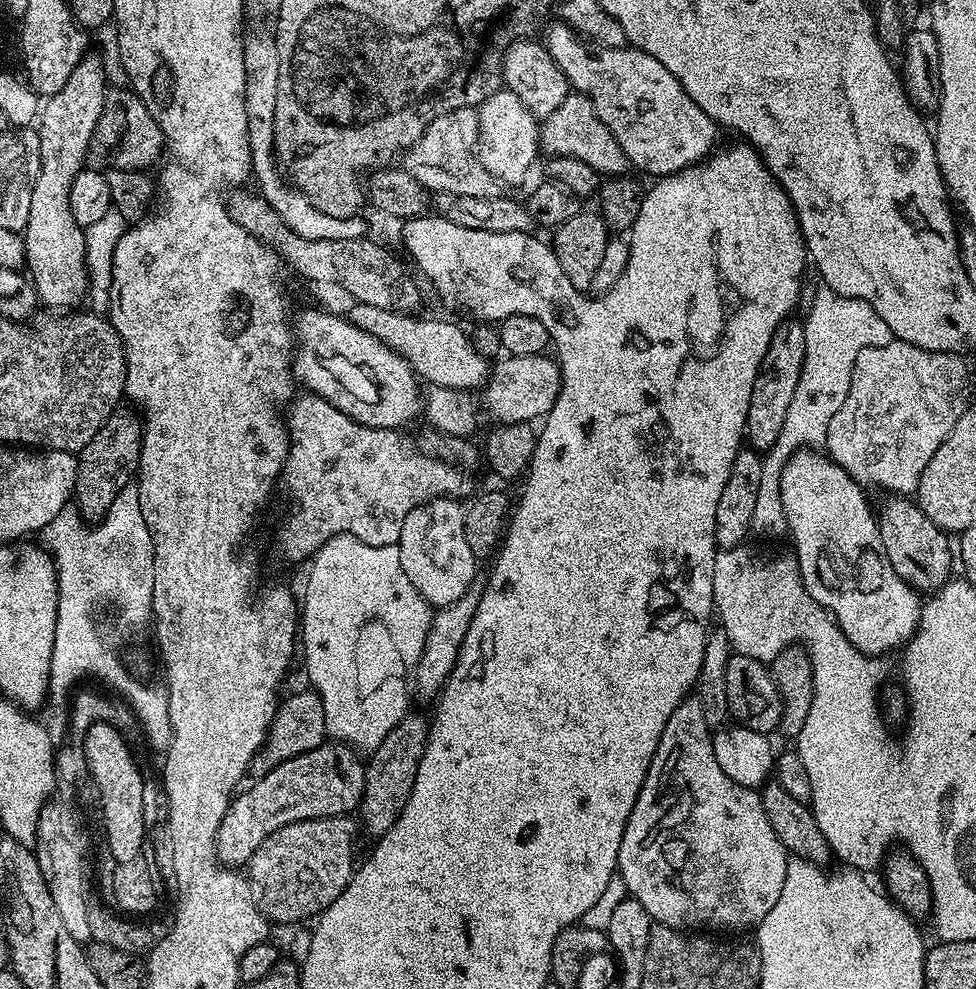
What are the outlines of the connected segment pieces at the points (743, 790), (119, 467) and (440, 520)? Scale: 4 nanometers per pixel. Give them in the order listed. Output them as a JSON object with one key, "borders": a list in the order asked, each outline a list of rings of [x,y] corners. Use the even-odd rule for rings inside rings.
{"borders":[[[[699,699],[683,700],[674,710],[674,714],[670,714],[670,719],[666,721],[666,730],[662,730],[658,750],[654,750],[650,770],[642,782],[638,802],[634,802],[634,810],[626,822],[626,830],[622,834],[622,846],[618,850],[616,867],[618,875],[622,877],[629,890],[631,899],[642,902],[642,906],[646,906],[646,914],[650,914],[650,918],[655,923],[681,930],[703,930],[708,934],[744,932],[747,928],[749,930],[755,929],[762,922],[762,918],[766,918],[766,914],[770,914],[770,910],[774,910],[774,902],[778,902],[778,894],[782,894],[782,886],[786,882],[786,866],[790,854],[782,846],[782,842],[778,842],[778,834],[774,834],[774,826],[770,826],[770,821],[766,819],[766,810],[762,810],[759,791],[734,782],[718,766],[712,745],[713,733],[713,729],[707,724],[704,707]]],[[[119,412],[109,416],[98,434],[94,434],[94,438],[90,438],[90,442],[86,442],[86,446],[78,454],[74,500],[80,515],[88,522],[99,522],[107,516],[123,493],[120,491],[127,484],[129,487],[140,466],[141,421],[135,415],[132,417]]],[[[437,496],[412,508],[402,522],[400,535],[400,561],[406,578],[410,578],[416,592],[433,609],[440,609],[457,602],[473,587],[478,558],[466,542],[464,508],[455,499]]]]}

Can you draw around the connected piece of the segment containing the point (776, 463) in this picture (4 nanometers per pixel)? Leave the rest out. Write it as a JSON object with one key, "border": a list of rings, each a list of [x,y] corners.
{"border":[[[819,287],[812,300],[807,318],[804,318],[805,358],[801,377],[798,378],[794,398],[786,410],[782,432],[772,448],[762,456],[758,499],[754,501],[753,533],[769,532],[776,536],[785,531],[784,507],[780,497],[780,475],[786,462],[801,450],[820,450],[826,445],[826,430],[830,418],[838,414],[846,394],[850,394],[850,374],[854,370],[854,358],[870,346],[886,346],[894,339],[890,326],[862,299],[838,296],[829,288]]]}

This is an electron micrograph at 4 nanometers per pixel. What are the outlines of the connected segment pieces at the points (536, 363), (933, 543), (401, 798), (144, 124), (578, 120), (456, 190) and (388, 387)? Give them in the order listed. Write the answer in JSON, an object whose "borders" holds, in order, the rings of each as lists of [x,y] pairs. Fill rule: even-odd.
{"borders":[[[[551,355],[509,356],[491,365],[488,379],[482,385],[482,408],[485,413],[493,416],[493,421],[502,424],[526,424],[539,421],[548,415],[560,393],[560,365]]],[[[892,494],[885,500],[888,501],[878,508],[876,525],[880,527],[882,546],[886,550],[886,558],[890,558],[890,566],[894,566],[894,574],[898,574],[898,578],[906,581],[917,593],[939,592],[953,575],[954,548],[948,545],[949,533],[934,526],[920,505],[911,499]]],[[[405,714],[398,722],[398,726],[394,726],[394,730],[386,734],[386,738],[366,760],[364,793],[360,799],[358,820],[372,838],[386,835],[390,826],[394,826],[394,822],[400,817],[410,798],[410,790],[414,790],[418,762],[422,762],[422,754],[428,741],[429,721],[412,715]]],[[[109,87],[105,91],[104,109],[92,135],[90,152],[93,157],[105,156],[109,160],[107,163],[121,172],[143,172],[151,169],[156,159],[161,159],[166,141],[150,110],[146,110],[142,98],[127,87],[124,88]]],[[[575,90],[569,91],[568,97],[540,124],[540,146],[549,157],[573,156],[594,171],[599,172],[601,177],[616,177],[629,171],[630,165],[622,146],[610,134],[610,130],[600,121],[594,106],[586,96]]],[[[461,106],[434,118],[420,135],[420,141],[403,153],[402,167],[432,194],[486,198],[501,195],[501,185],[480,160],[480,123],[475,107]]],[[[308,308],[300,317],[295,317],[294,328],[298,343],[292,358],[292,374],[297,381],[305,384],[313,396],[320,396],[338,410],[342,410],[351,420],[371,428],[403,429],[403,424],[411,422],[422,412],[422,388],[411,366],[397,352],[390,350],[372,334],[360,328],[359,323],[343,320],[340,316],[330,316],[316,308]]]]}

